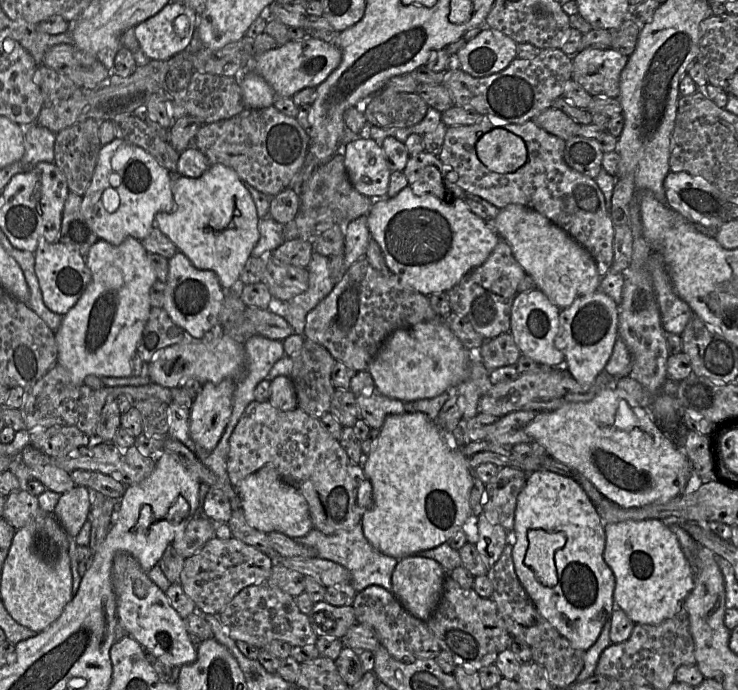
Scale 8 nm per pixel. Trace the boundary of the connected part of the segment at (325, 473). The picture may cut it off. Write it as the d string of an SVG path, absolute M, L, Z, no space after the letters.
M254 400L249 403L230 436L226 464L228 477L233 487L263 466L273 466L281 478L307 501L313 529L326 535L351 530L360 524L361 517L367 510L357 503L359 486L366 478L362 465L350 460L339 441L324 429L319 419L299 408L281 411L269 401Z

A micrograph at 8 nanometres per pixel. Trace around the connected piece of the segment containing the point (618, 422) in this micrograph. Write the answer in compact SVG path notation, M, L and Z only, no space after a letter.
M613 382L587 402L565 403L554 410L538 412L537 416L526 426L525 432L534 441L541 444L550 457L580 472L603 497L624 508L641 508L667 503L683 493L692 474L692 466L688 457L664 435L649 410L641 407L626 391L617 389Z

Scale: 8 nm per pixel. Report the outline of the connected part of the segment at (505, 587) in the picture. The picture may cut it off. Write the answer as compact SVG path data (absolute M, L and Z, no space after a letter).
M512 532L507 533L507 545L497 562L488 569L486 576L492 584L492 594L490 598L495 602L498 614L505 623L508 632L512 637L520 639L529 647L532 647L542 641L557 638L559 633L540 615L517 577L512 558L514 543L514 534Z

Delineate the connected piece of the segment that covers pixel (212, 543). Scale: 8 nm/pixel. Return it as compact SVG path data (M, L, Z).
M213 538L185 559L179 584L197 609L218 615L241 590L269 580L272 566L270 557L238 539Z

